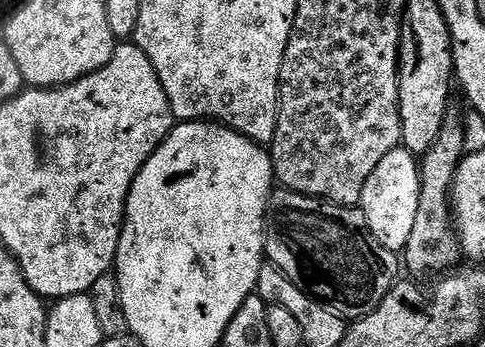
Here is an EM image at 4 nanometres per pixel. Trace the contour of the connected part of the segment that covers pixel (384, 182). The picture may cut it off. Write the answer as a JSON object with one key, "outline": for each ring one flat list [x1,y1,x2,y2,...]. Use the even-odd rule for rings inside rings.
{"outline":[[403,148,386,152,378,168,370,172,370,180,366,180,366,188,362,188,359,204,374,240,378,240,382,248,393,252,402,252,406,248,410,231,414,229,414,219,418,217,419,195,420,164,417,155]]}

